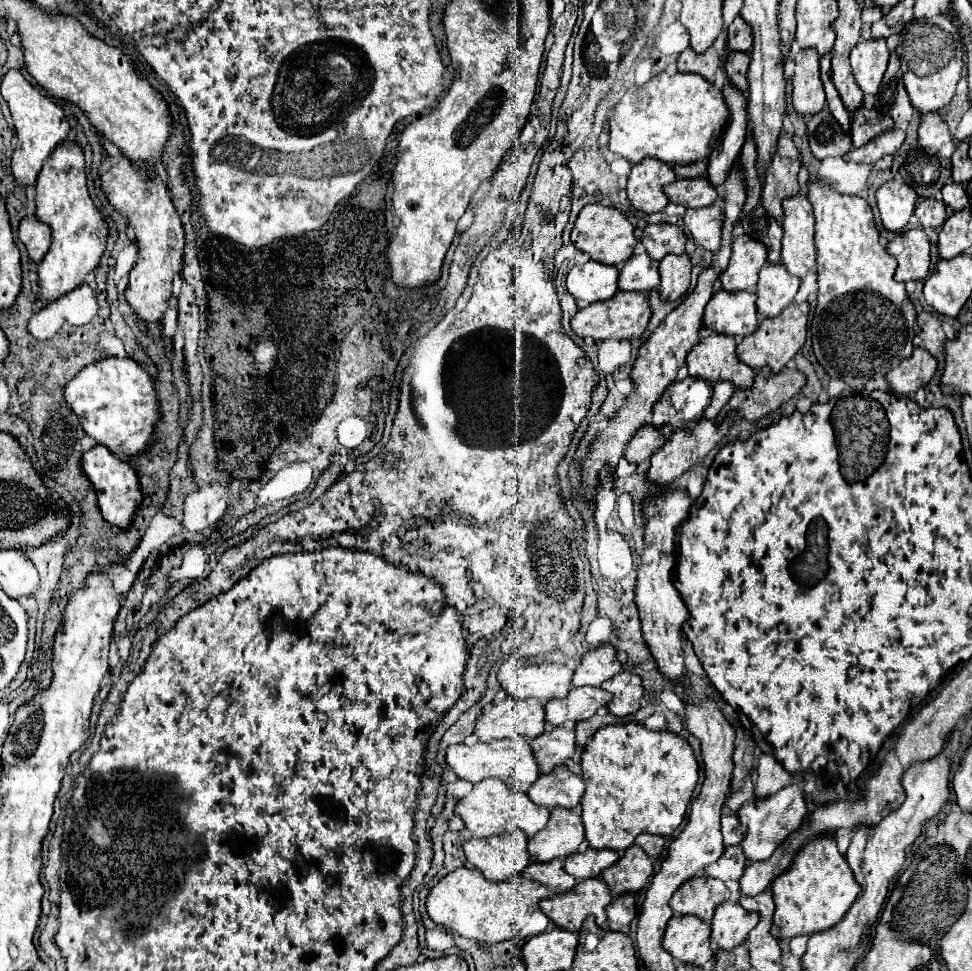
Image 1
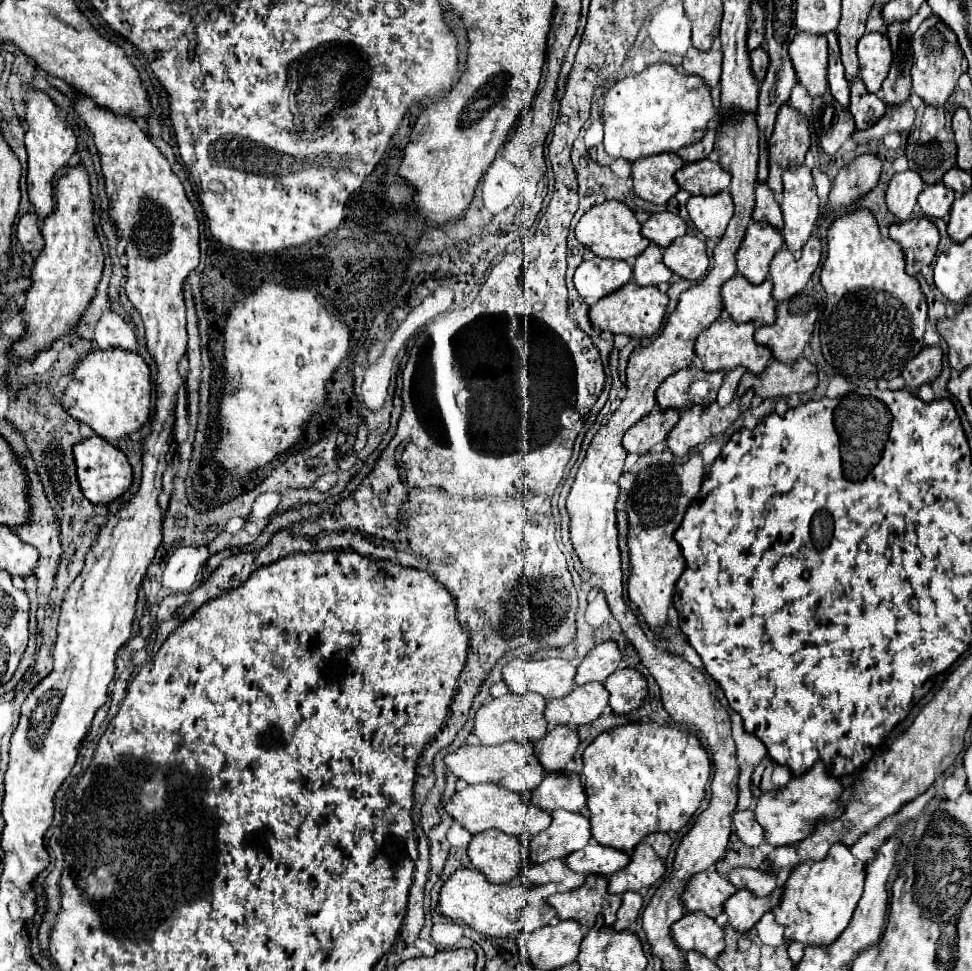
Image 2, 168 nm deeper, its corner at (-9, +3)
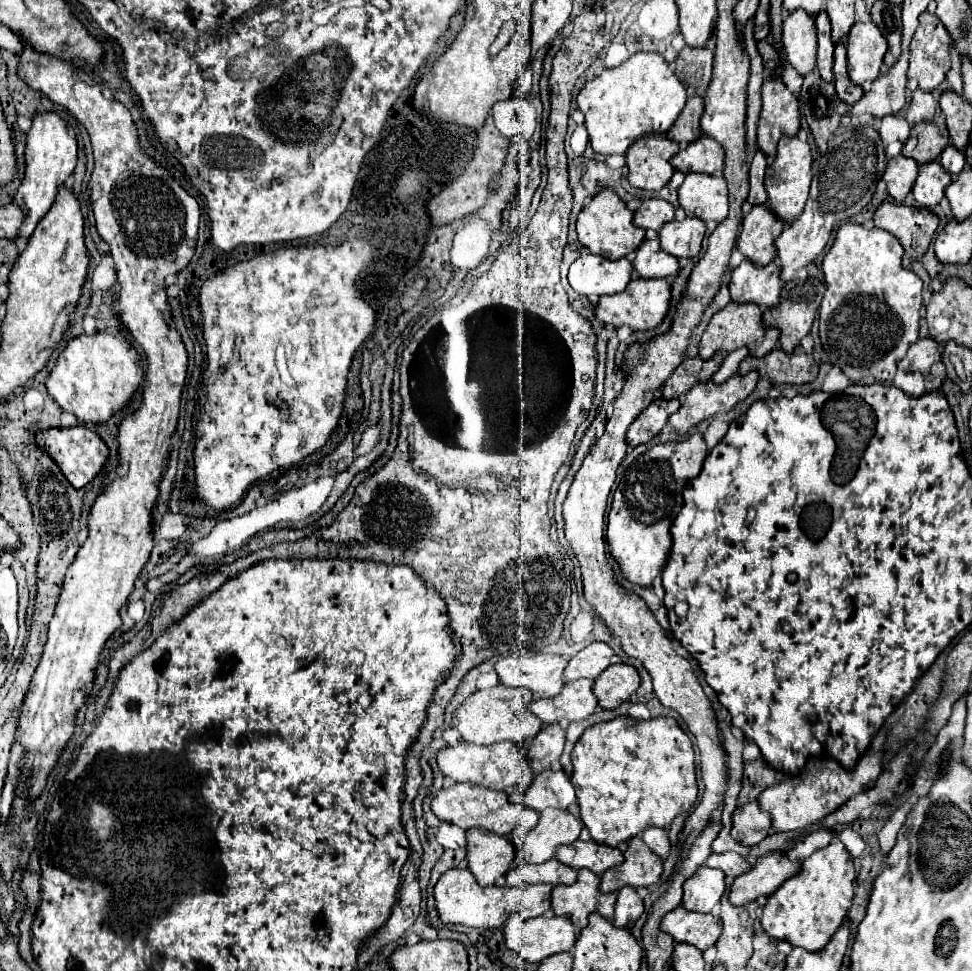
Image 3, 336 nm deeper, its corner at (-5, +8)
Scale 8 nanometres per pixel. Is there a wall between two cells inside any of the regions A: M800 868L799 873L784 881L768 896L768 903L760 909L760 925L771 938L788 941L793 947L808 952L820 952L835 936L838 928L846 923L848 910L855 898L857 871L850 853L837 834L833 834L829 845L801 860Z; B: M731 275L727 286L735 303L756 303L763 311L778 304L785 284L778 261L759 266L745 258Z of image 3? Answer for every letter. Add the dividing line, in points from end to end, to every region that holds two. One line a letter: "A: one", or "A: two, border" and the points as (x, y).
A: one
B: one

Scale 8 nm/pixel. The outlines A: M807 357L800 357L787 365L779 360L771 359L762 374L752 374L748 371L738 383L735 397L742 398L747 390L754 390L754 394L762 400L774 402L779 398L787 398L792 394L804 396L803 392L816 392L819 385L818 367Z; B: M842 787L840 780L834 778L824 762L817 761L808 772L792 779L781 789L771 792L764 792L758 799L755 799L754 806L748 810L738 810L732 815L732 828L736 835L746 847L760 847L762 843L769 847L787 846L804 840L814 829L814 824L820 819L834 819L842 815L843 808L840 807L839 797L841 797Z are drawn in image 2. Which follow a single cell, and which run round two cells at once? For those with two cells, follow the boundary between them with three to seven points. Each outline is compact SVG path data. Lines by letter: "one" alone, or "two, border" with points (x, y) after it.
A: one
B: two, border (752, 808), (755, 819), (764, 831), (763, 842)

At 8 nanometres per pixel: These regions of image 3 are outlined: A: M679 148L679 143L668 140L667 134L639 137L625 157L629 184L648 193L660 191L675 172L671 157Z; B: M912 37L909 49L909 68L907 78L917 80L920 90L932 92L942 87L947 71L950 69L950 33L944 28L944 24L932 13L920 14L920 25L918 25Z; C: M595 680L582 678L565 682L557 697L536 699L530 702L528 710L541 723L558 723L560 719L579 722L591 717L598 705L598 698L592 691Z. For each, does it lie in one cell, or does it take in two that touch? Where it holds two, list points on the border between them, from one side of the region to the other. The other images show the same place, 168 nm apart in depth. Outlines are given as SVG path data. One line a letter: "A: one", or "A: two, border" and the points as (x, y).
A: one
B: one
C: one

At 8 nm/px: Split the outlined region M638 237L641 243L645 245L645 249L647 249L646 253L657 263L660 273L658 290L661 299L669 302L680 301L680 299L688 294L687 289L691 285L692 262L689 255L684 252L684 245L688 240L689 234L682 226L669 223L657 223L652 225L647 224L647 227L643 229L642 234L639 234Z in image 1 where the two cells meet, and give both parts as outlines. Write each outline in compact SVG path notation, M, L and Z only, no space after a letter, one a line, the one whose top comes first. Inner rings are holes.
M669 223L647 224L639 240L645 245L646 253L654 262L661 262L666 255L681 255L685 251L685 243L689 234L685 228Z
M683 252L681 255L666 255L657 263L660 273L658 290L664 301L680 301L688 294L691 285L692 262Z

